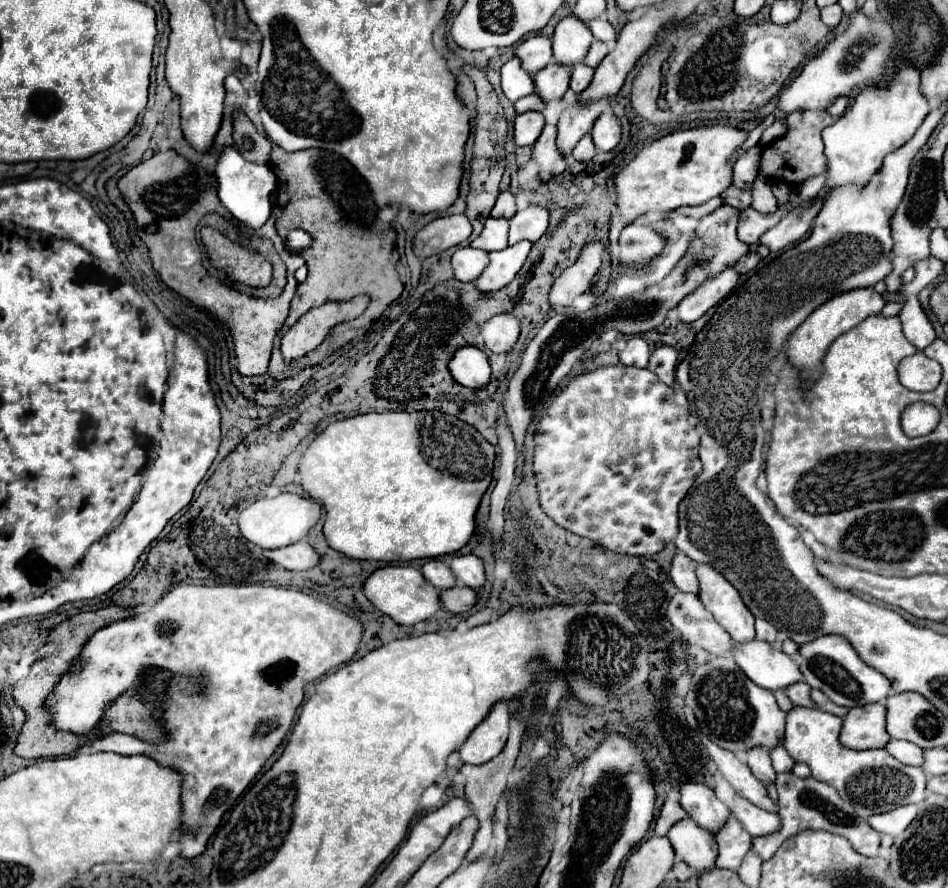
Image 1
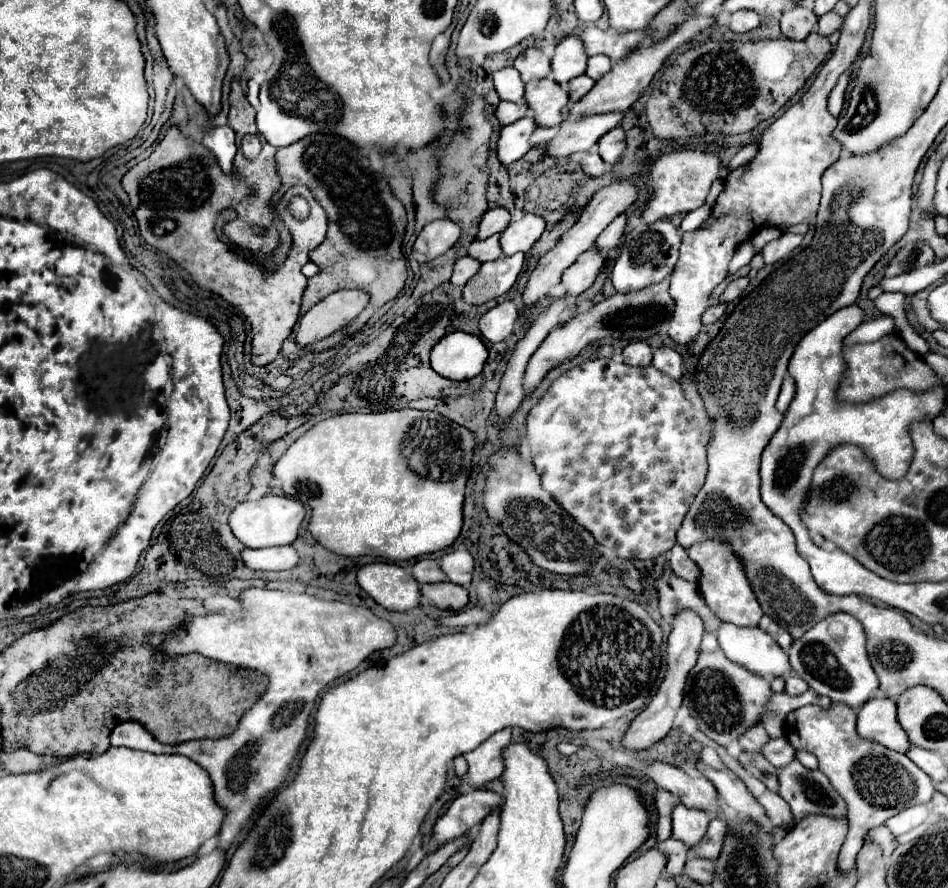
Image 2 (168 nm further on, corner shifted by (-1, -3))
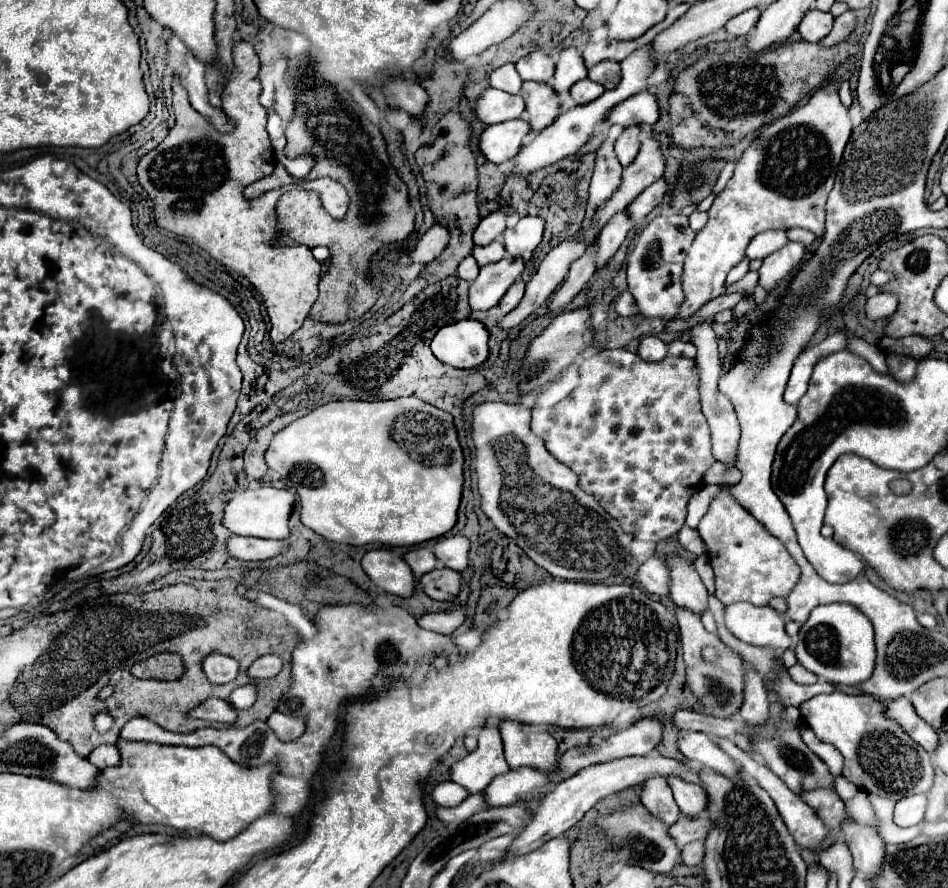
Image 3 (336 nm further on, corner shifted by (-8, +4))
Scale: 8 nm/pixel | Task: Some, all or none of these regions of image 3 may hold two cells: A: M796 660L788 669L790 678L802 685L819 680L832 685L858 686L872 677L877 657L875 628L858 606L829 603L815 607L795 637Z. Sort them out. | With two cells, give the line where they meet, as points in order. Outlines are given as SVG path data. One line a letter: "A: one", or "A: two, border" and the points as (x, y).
A: two, border (796, 662), (799, 662), (813, 672), (819, 679)

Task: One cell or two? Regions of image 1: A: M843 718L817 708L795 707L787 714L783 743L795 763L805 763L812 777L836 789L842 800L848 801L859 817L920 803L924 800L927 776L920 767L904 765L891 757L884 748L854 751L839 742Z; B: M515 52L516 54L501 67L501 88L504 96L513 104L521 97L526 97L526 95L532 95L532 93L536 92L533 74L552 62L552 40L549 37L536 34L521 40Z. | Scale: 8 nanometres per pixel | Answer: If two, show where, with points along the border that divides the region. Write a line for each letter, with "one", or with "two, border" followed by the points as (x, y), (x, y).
A: one
B: two, border (515, 54), (521, 61), (521, 65), (532, 74)

